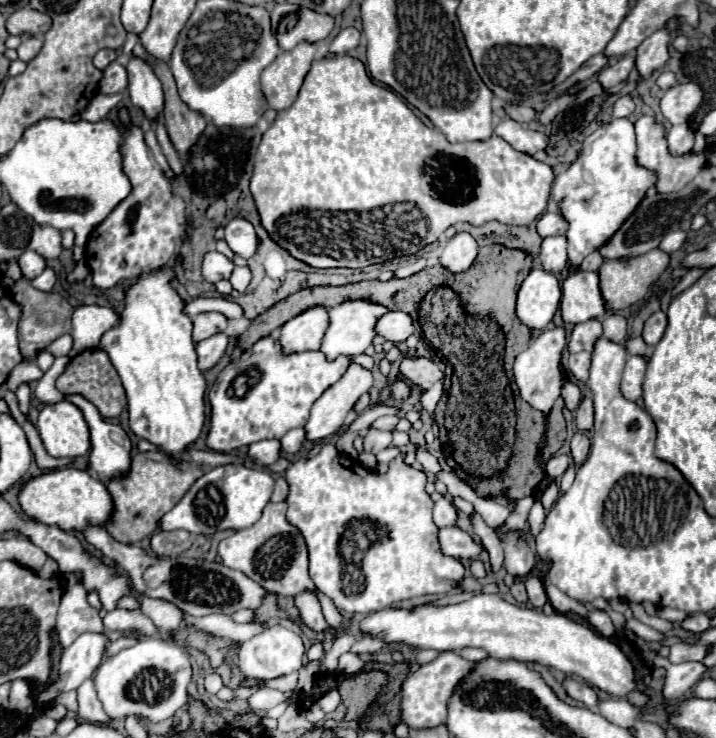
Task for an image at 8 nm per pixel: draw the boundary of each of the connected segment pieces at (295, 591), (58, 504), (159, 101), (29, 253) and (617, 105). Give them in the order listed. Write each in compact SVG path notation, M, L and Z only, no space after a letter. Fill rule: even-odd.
M268 502L262 518L254 526L238 530L218 544L218 556L222 558L224 566L244 572L248 578L252 578L272 594L294 598L304 590L314 590L314 584L308 576L306 542L302 538L302 532L296 526L288 524L286 502Z
M62 468L28 480L20 490L22 510L36 522L58 526L66 532L84 532L88 526L108 526L112 522L114 502L108 488L90 472L78 468Z
M132 58L126 66L128 70L128 92L136 108L144 112L150 122L156 122L164 110L164 92L160 80L154 76L152 68L138 58Z
M26 250L26 252L18 258L18 264L20 264L22 274L24 274L26 280L32 280L34 276L42 274L44 268L46 268L46 260L44 260L38 252L34 252L34 250Z
M630 94L620 96L614 104L612 104L612 114L614 118L628 118L634 112L633 97Z

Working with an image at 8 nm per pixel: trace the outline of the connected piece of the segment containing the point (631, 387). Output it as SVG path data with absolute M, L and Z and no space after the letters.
M630 356L622 374L622 394L628 400L638 400L642 396L642 380L646 372L646 356Z

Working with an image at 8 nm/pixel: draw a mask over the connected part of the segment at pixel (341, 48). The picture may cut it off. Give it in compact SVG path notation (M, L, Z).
M344 28L340 34L332 40L330 52L334 54L346 54L348 50L356 48L360 44L360 30L358 28Z

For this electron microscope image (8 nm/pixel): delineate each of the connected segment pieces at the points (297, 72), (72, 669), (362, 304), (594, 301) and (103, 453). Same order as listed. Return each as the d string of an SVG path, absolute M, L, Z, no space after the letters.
M298 44L290 52L280 52L276 60L262 72L260 84L270 108L280 112L294 104L314 54L316 44Z
M90 632L76 638L74 644L62 652L62 660L58 666L58 678L44 690L36 692L34 702L50 704L60 694L76 690L84 680L92 678L96 668L102 662L106 642L108 640L104 634L90 634Z
M348 300L346 304L338 304L328 310L328 328L322 338L320 352L326 356L328 362L336 360L338 356L356 356L362 354L372 338L374 338L374 320L382 316L382 312L388 312L388 308L380 304L370 304L368 300Z
M572 272L562 284L562 318L566 324L580 324L602 318L608 308L600 292L598 272Z
M66 396L72 404L76 404L90 426L90 470L102 480L110 482L116 478L126 478L130 472L130 452L132 442L128 434L120 426L112 426L102 420L98 408L82 396Z

